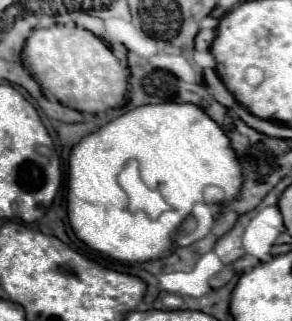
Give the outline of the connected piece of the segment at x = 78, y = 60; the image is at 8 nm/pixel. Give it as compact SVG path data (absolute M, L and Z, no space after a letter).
M59 24L51 28L35 28L27 38L23 54L41 88L81 114L107 112L109 108L121 108L127 102L129 70L119 64L101 38L85 28L67 28Z

